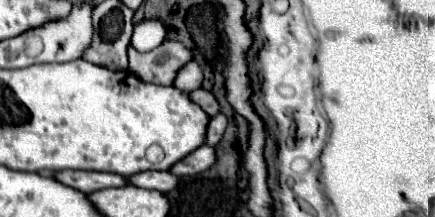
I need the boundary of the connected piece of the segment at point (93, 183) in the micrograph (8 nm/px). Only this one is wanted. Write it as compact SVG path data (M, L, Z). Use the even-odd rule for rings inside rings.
M60 170L54 174L54 180L60 184L66 184L70 188L76 188L84 194L96 192L102 188L116 188L124 186L124 178L116 174L104 174L104 172L90 172L90 170Z

